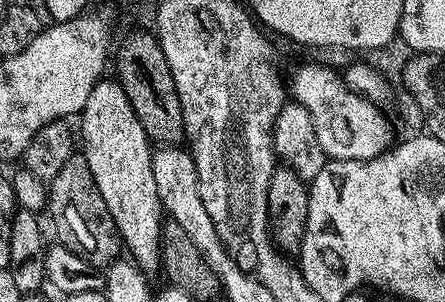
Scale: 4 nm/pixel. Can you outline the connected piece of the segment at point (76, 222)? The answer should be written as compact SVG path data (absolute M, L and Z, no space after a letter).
M74 154L68 158L54 180L49 182L48 216L54 219L57 239L61 244L80 254L80 258L84 258L84 262L88 262L93 268L105 269L119 259L118 227L116 222L112 222L112 214L108 214L108 206L104 206L104 198L100 198L96 178L92 178L92 170L88 170L85 156Z

